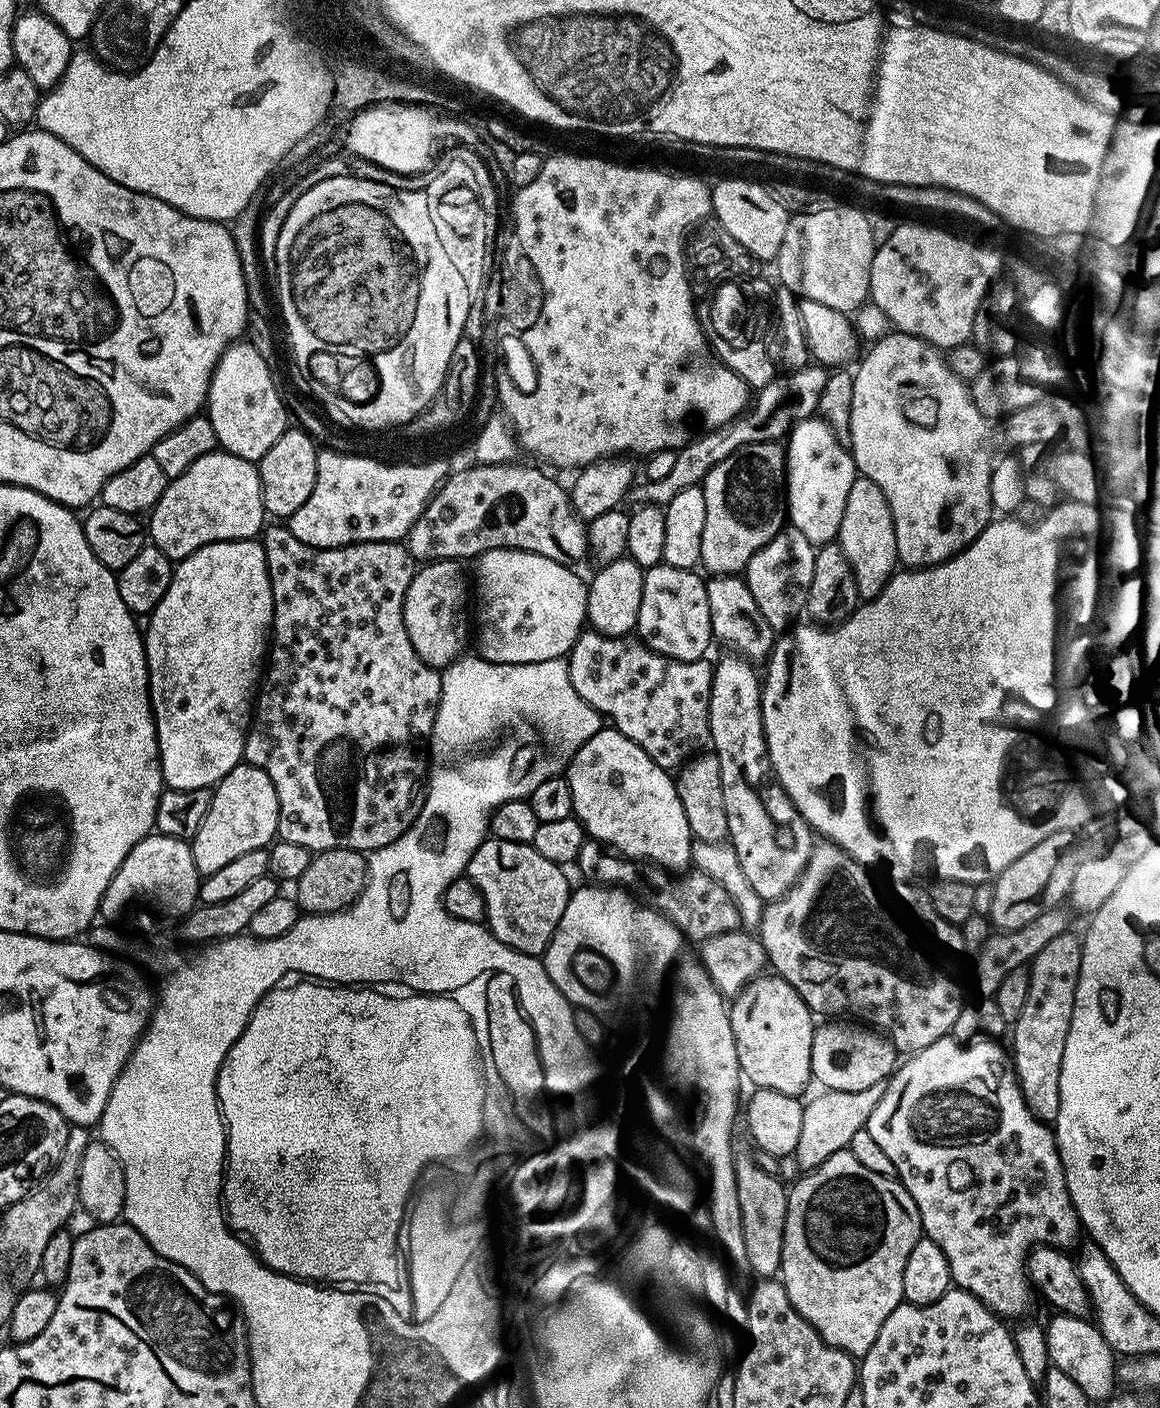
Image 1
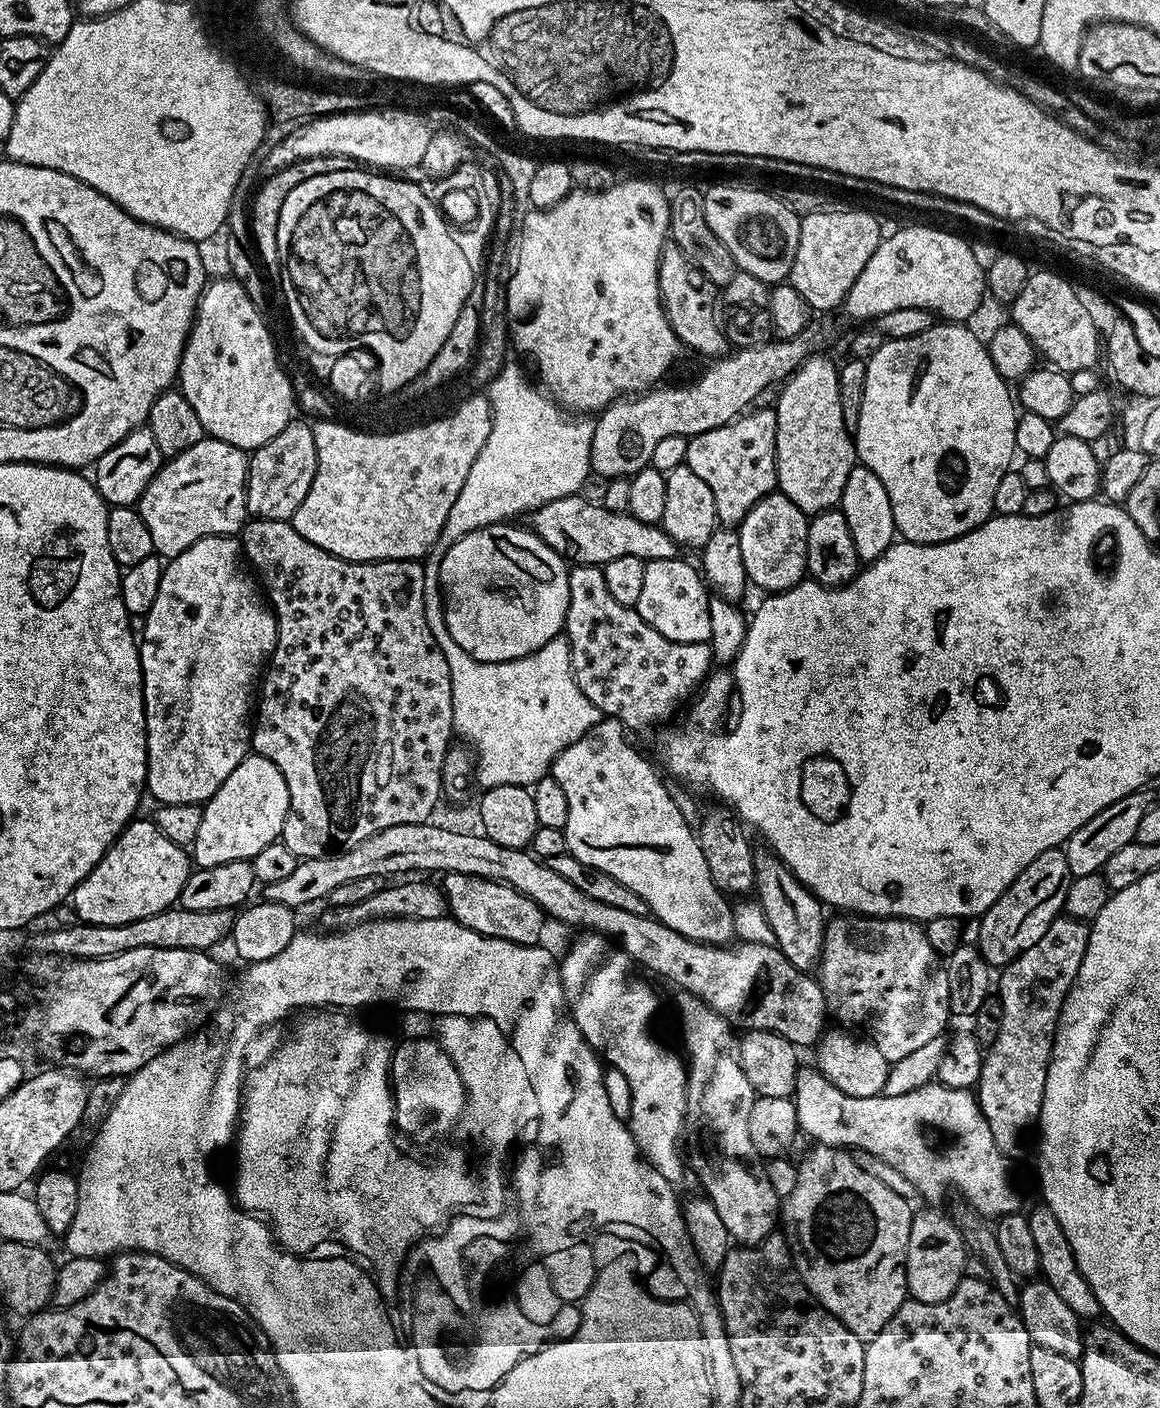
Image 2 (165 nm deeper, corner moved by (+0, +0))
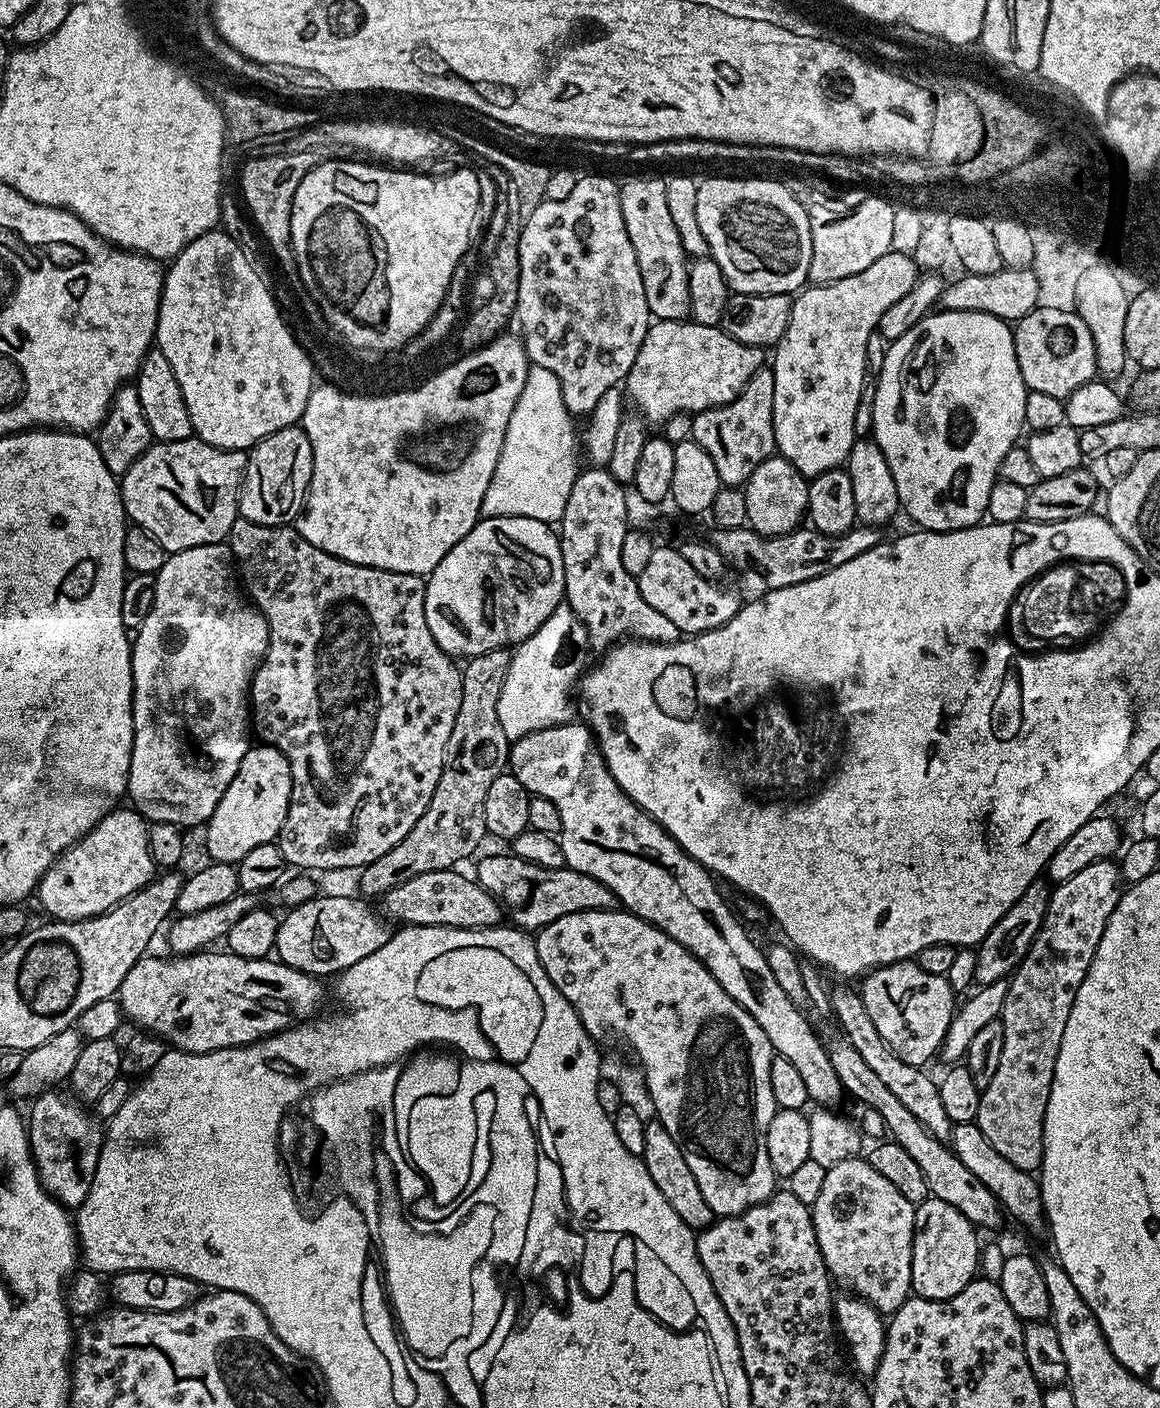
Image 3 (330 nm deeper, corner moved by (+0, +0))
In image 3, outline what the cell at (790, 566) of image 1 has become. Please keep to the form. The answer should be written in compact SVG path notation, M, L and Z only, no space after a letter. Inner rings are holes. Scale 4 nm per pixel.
M774 454L762 462L742 485L747 527L760 536L781 536L801 527L808 510L808 480L785 456Z

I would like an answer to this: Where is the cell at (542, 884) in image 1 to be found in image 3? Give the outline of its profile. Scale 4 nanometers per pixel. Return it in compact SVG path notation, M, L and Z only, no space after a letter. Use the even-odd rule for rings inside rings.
M447 868L446 870L434 870L426 874L418 874L418 878L410 878L410 882L402 882L402 886L394 886L382 897L382 912L389 921L397 922L404 926L417 924L418 926L442 926L443 928L495 928L501 923L500 912L502 905L475 879L466 877L460 870Z

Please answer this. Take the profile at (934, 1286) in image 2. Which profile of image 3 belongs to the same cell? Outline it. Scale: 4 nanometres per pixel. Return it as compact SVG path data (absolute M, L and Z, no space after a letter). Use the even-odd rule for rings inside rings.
M935 1198L924 1200L916 1205L914 1218L914 1238L912 1239L912 1292L923 1300L949 1300L954 1298L971 1280L977 1279L981 1241L976 1241L977 1229L950 1202Z

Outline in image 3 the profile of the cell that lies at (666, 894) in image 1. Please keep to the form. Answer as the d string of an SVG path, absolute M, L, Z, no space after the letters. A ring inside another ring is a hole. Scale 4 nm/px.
M511 854L482 856L475 861L476 883L481 884L505 909L512 908L511 923L529 934L539 932L550 922L566 914L617 907L618 901L610 886L598 882L598 878L590 878L590 874L582 874L567 866L563 868L538 866L534 862L526 862Z

